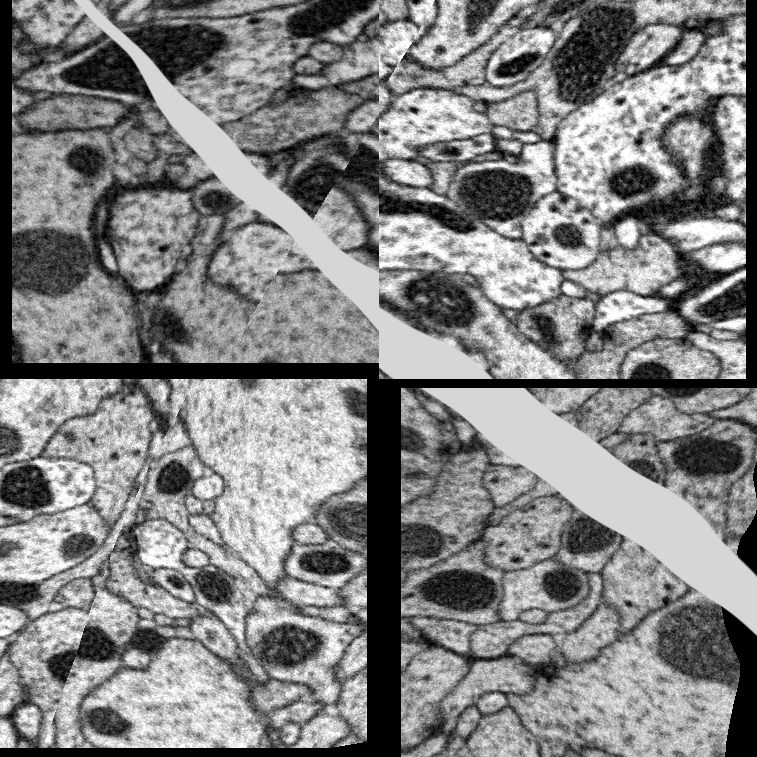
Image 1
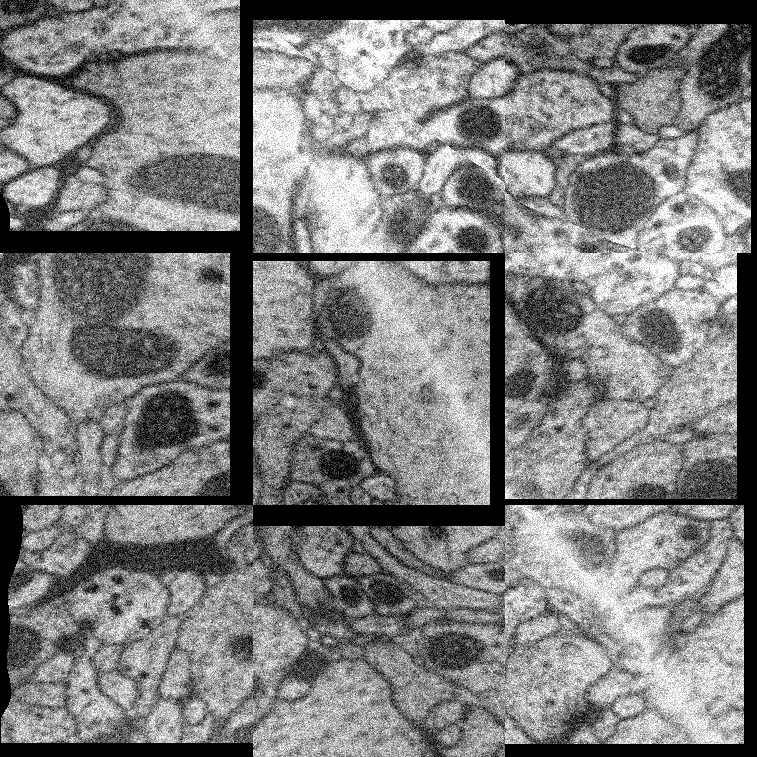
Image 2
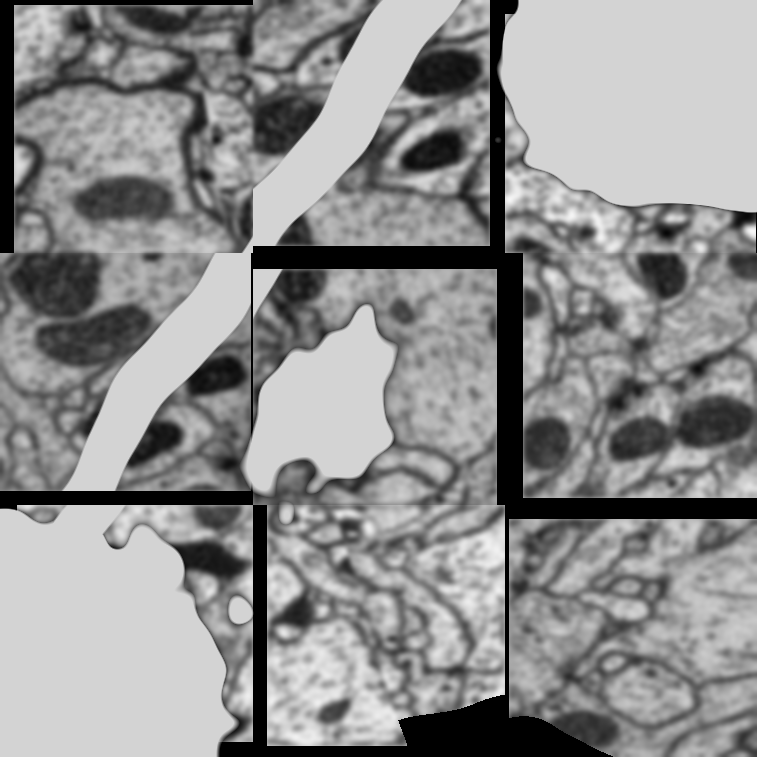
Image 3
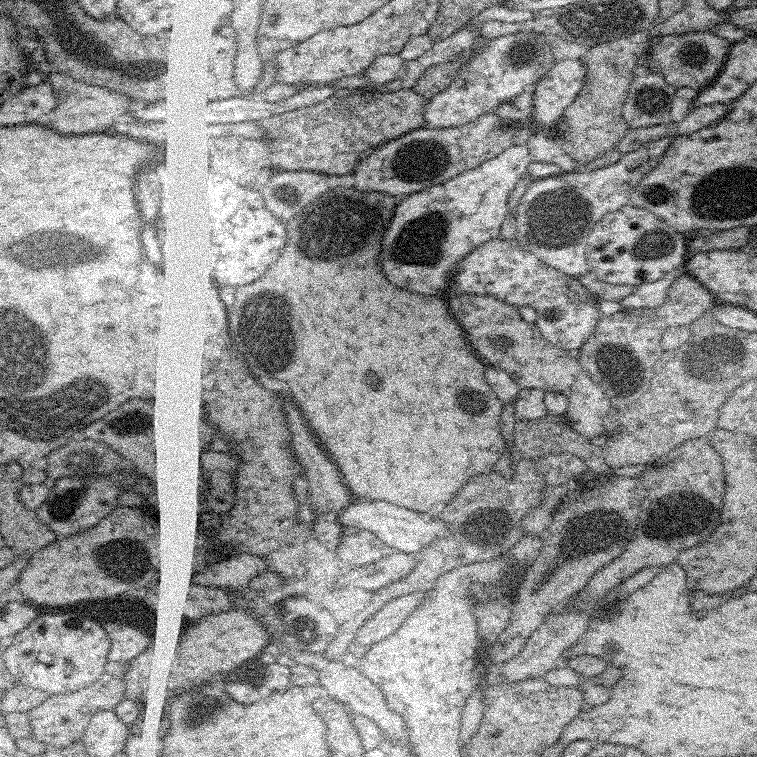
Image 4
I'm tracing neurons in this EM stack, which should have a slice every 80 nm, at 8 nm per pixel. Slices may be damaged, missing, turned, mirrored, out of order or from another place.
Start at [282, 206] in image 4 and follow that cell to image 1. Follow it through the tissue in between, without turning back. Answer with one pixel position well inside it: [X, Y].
[219, 195]

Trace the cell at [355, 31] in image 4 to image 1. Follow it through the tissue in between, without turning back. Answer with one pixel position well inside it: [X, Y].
[231, 64]

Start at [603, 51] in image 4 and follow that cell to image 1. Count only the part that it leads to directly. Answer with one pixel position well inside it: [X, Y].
[519, 114]

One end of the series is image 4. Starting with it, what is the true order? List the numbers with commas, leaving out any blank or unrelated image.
4, 3, 2, 1

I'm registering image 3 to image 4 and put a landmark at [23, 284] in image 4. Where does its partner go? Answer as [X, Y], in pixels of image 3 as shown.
[84, 231]

